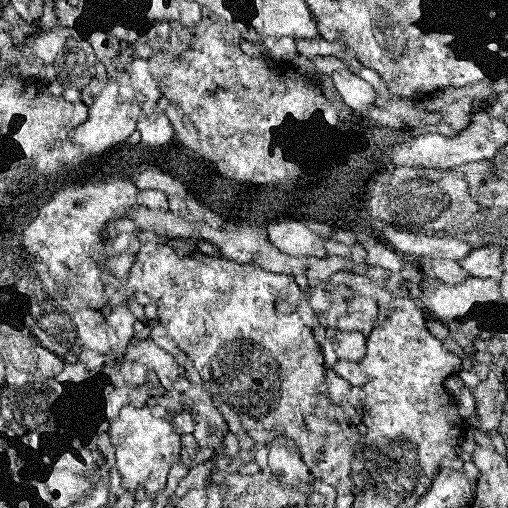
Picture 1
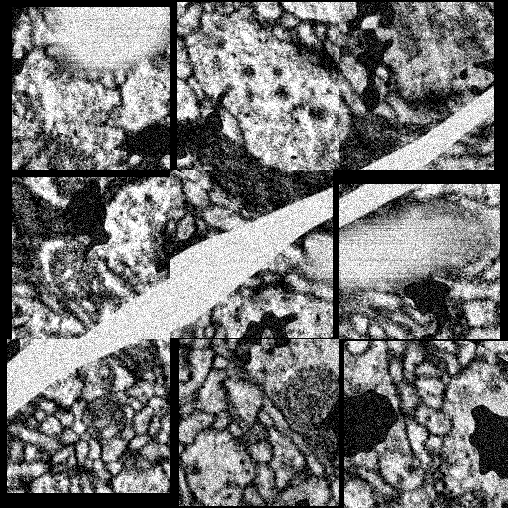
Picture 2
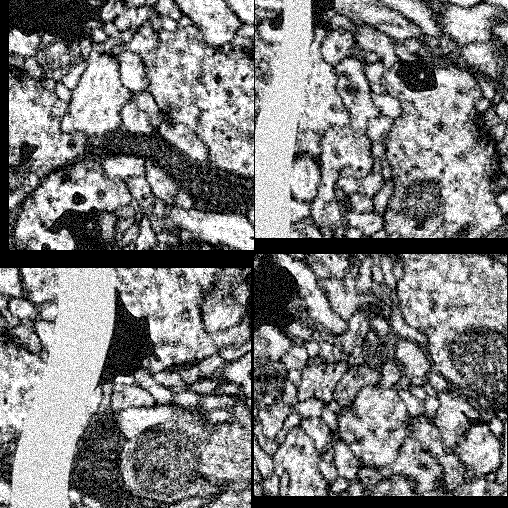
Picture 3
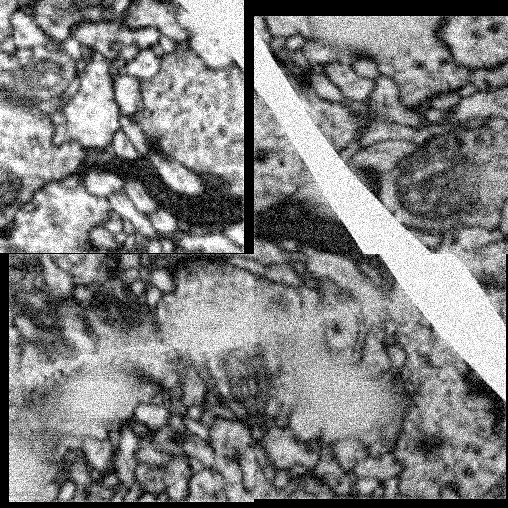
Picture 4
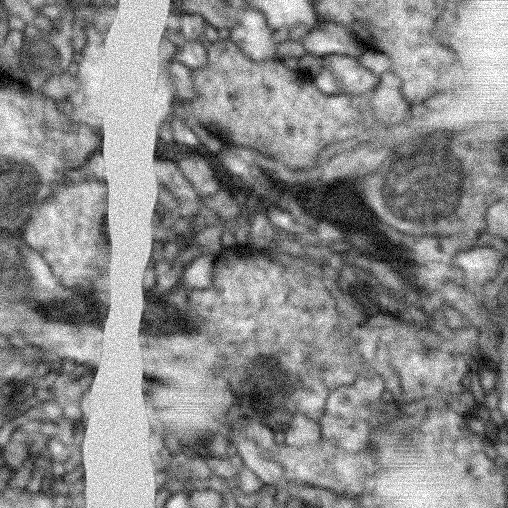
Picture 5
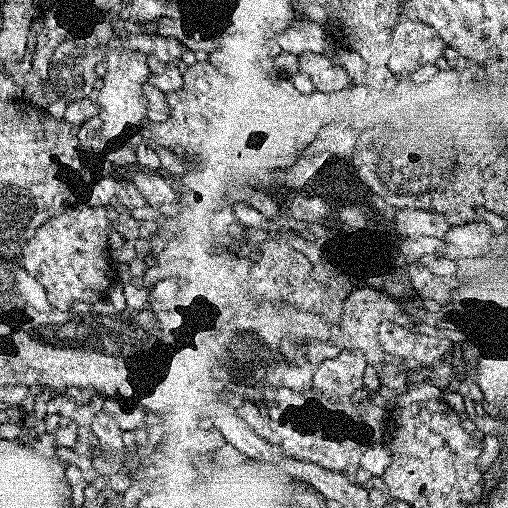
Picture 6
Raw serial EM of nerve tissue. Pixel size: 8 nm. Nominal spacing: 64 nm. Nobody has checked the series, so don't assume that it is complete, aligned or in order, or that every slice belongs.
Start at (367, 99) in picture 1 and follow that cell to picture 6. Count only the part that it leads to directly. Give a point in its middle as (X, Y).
(327, 77)

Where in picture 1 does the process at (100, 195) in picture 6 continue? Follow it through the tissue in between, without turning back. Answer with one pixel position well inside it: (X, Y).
(149, 180)

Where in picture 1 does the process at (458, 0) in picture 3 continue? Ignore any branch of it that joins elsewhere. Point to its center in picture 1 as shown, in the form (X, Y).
(450, 273)

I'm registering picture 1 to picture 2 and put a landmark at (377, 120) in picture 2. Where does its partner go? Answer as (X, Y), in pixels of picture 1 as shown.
(362, 121)

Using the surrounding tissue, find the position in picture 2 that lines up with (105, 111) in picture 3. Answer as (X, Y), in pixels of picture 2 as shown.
(155, 101)

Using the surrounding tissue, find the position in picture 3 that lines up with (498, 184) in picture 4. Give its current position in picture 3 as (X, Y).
(222, 459)

